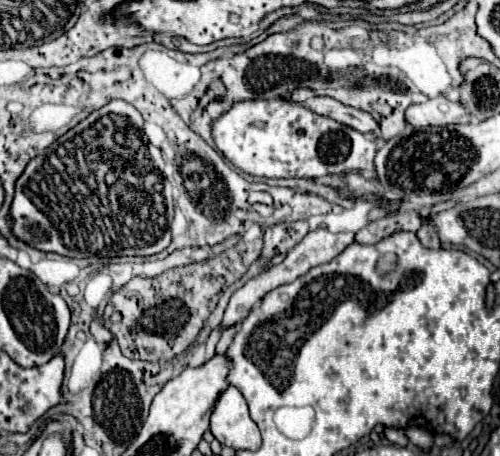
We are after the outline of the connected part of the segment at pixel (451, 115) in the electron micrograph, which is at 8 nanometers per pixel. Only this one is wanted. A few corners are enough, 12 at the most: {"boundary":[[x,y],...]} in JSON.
{"boundary":[[438,96],[412,104],[406,120],[416,128],[466,124],[460,104]]}

